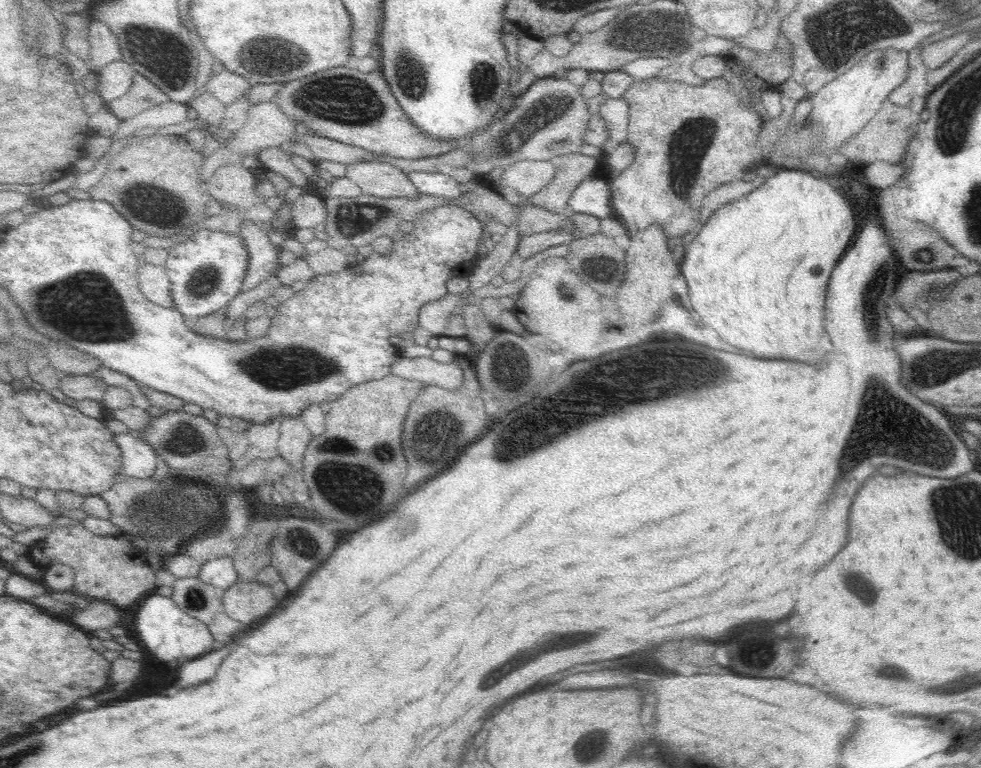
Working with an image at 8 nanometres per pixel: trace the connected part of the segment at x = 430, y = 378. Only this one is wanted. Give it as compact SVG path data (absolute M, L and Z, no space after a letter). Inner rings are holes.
M398 358L390 370L394 376L448 390L456 390L462 384L462 367L452 362L440 364L431 358Z

